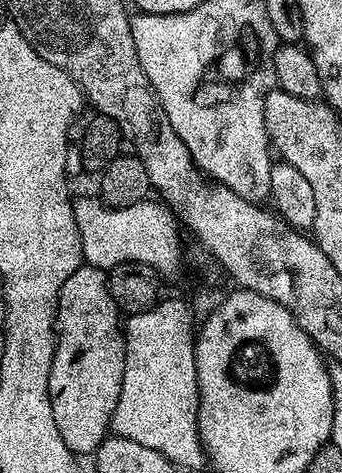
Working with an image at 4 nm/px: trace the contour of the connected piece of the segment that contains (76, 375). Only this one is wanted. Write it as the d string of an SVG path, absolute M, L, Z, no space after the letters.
M78 267L61 285L59 308L55 311L55 352L49 369L49 405L53 409L53 421L57 421L57 433L71 451L72 456L94 456L108 438L113 427L117 401L121 397L121 381L125 373L125 331L121 326L119 306L107 288L108 272L99 267Z

